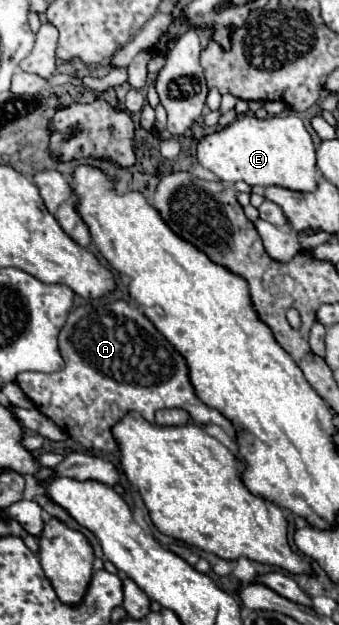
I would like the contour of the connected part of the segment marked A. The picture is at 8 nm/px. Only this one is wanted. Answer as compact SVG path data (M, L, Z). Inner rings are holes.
M92 301L76 307L58 337L60 353L66 361L66 367L56 373L20 373L18 385L28 395L28 399L50 417L64 433L68 433L74 441L84 445L86 449L98 449L106 453L116 453L118 443L112 435L112 427L130 411L138 411L146 417L148 423L154 423L154 413L164 407L180 407L190 413L192 421L198 425L218 425L230 437L236 437L236 427L230 419L226 419L220 411L208 407L198 399L194 387L188 377L186 359L166 341L166 337L154 327L154 323L138 309L128 305L126 301Z

